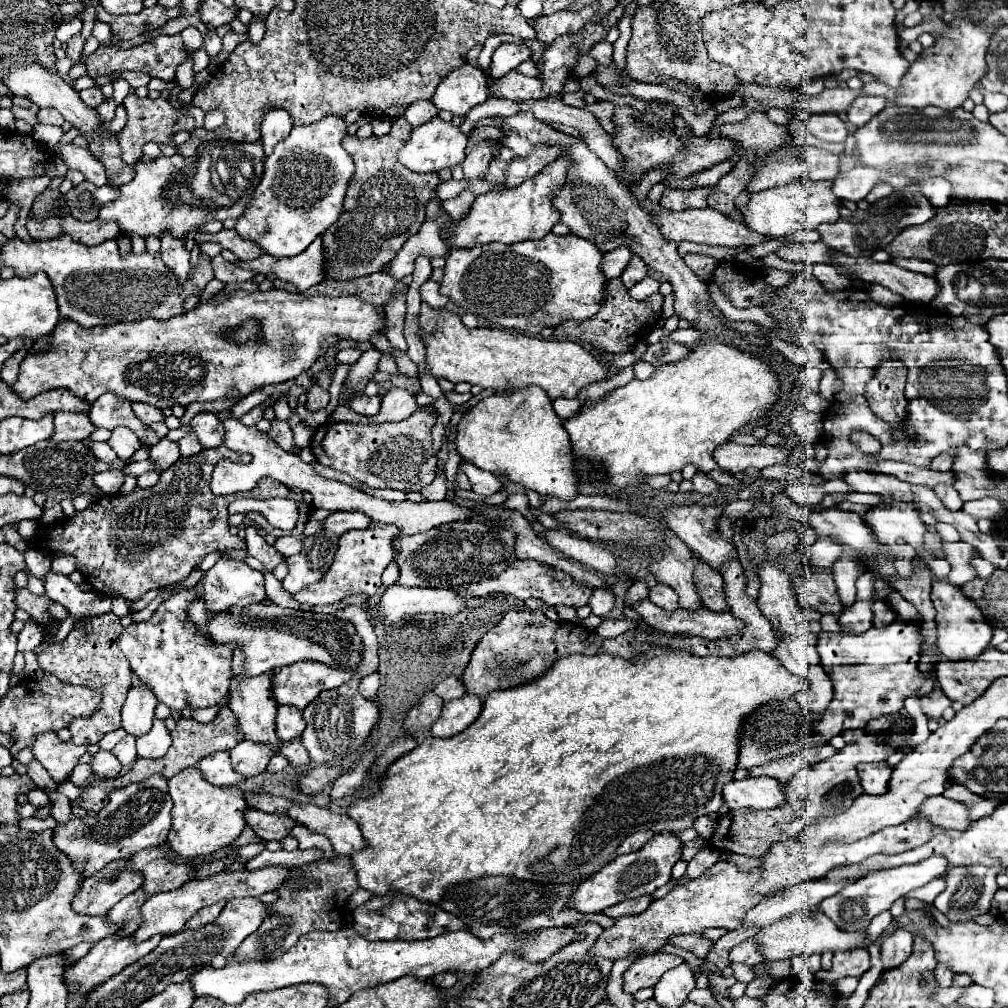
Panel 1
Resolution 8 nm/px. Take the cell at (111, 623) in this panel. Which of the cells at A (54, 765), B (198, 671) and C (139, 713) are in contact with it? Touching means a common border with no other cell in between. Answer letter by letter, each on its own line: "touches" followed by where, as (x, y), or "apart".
A: touches (79, 744)
B: touches (125, 656)
C: touches (123, 703)

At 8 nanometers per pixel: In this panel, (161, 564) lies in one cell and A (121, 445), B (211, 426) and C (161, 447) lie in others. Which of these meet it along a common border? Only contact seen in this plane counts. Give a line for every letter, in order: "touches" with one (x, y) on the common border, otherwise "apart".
A: apart
B: touches (212, 449)
C: touches (170, 466)

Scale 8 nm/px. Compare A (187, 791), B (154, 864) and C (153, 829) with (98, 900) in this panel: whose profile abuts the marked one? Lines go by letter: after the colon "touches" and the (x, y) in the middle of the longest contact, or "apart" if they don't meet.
A: apart
B: touches (134, 871)
C: touches (106, 865)

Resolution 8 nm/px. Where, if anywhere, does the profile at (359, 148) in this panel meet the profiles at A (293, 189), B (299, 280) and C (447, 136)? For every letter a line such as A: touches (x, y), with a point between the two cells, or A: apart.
A: touches (347, 183)
B: touches (323, 257)
C: touches (404, 164)

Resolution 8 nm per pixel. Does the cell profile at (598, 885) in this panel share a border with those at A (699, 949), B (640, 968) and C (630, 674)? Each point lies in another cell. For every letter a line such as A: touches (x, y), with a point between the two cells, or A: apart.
A: apart
B: apart
C: touches (598, 870)

